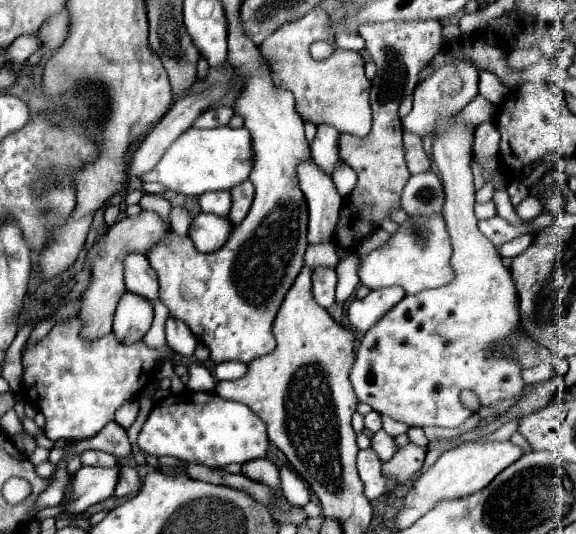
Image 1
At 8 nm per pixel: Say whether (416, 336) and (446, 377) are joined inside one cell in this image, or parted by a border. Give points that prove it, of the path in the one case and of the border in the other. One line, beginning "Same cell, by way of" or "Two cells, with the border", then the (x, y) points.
Same cell, by way of (435, 355)

